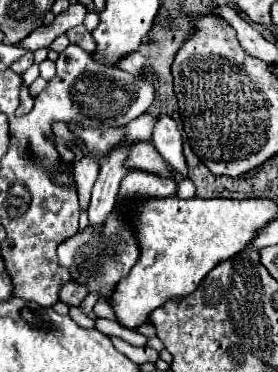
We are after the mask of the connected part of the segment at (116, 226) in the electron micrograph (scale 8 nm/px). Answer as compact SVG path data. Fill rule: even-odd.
M140 169L128 171L128 175L122 179L116 205L108 219L98 227L88 225L84 231L78 231L70 239L62 241L62 245L58 245L58 265L70 271L70 279L74 283L84 285L90 293L98 293L104 301L110 301L118 281L124 279L134 267L134 263L140 259L140 245L132 221L134 207L140 201L148 199L176 197L176 191L178 183L174 177L158 177L154 173L144 173Z

